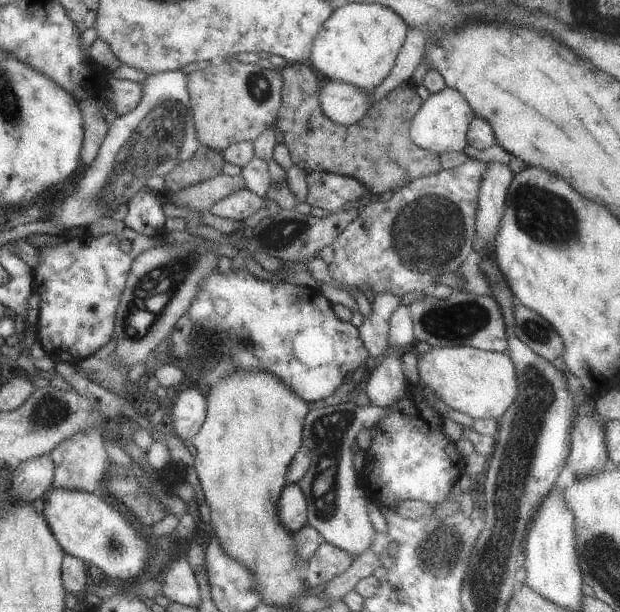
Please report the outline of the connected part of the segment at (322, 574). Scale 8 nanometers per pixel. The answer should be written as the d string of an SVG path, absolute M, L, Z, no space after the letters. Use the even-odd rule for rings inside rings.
M323 541L305 564L303 577L306 580L306 586L312 588L327 582L338 574L343 574L354 560L356 556Z

